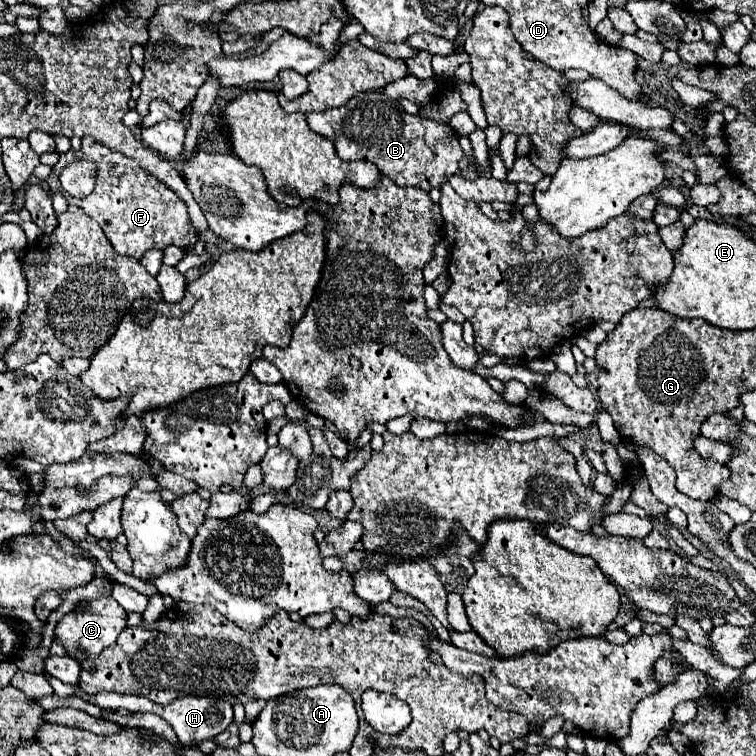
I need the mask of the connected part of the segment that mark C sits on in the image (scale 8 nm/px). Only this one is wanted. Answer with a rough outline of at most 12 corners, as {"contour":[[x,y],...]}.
{"contour":[[94,598],[56,624],[74,658],[100,654],[126,628],[126,610]]}

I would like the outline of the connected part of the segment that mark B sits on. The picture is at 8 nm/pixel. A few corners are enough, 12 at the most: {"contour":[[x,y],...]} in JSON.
{"contour":[[380,90],[306,122],[340,160],[430,192],[464,156]]}

